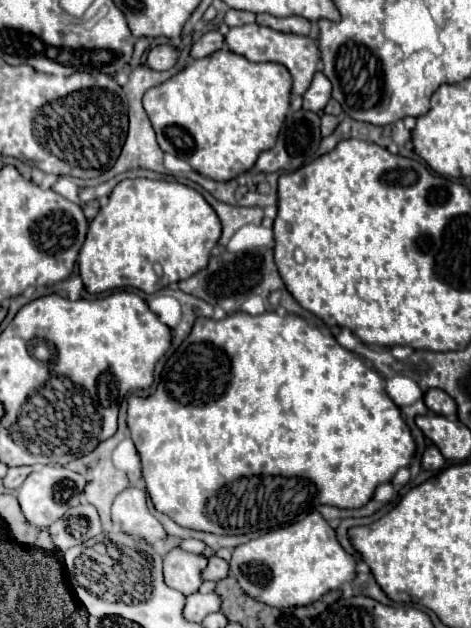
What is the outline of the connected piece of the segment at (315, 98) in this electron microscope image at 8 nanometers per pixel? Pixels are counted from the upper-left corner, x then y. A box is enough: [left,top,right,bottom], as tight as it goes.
[303,72,333,112]

